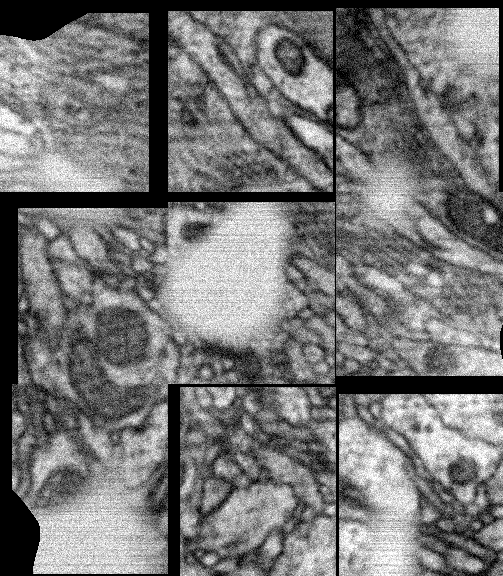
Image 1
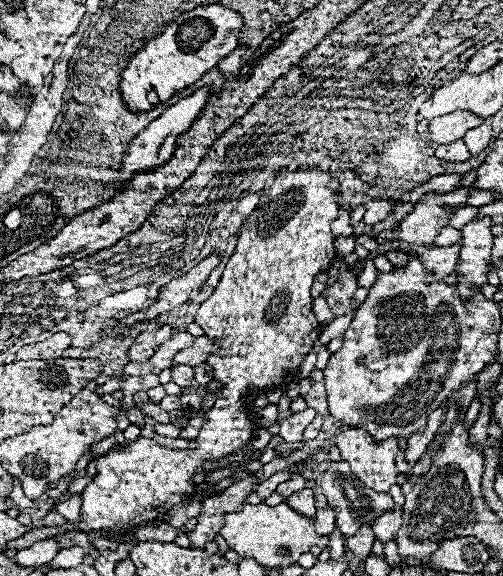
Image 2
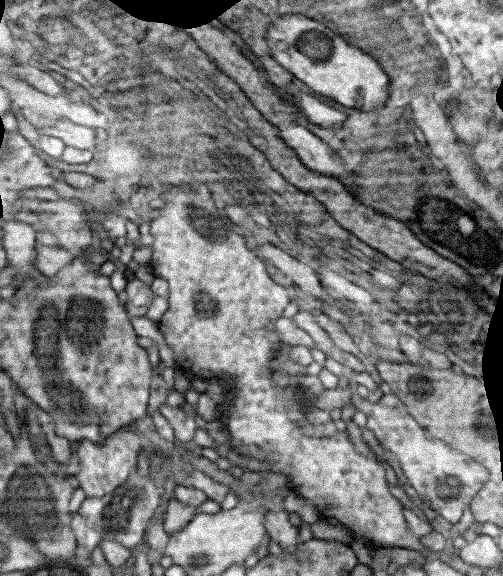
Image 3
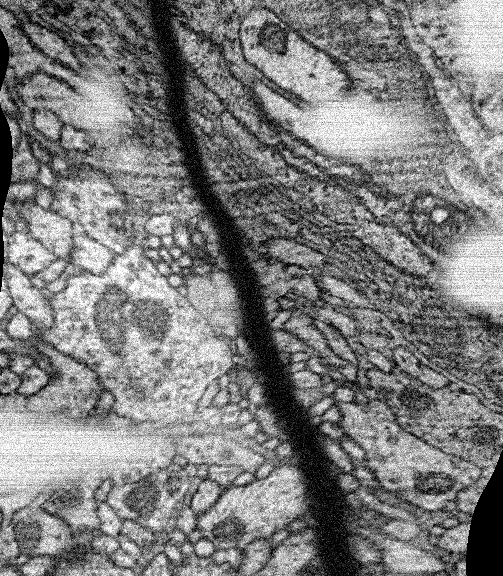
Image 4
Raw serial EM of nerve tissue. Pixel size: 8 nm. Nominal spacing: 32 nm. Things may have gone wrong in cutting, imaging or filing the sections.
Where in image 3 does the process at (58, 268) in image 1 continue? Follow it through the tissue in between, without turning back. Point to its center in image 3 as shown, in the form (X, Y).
(49, 261)

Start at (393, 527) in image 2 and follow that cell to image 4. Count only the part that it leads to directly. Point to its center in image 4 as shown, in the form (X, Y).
(109, 522)

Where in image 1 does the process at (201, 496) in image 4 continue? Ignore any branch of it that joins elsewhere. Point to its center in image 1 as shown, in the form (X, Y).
(213, 494)

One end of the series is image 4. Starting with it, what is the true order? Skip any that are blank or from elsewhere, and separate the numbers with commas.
4, 3, 2, 1

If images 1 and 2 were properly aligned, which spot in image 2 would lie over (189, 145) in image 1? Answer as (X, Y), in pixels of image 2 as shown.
(309, 113)

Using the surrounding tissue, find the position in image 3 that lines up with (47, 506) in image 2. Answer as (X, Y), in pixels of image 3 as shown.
(438, 529)

